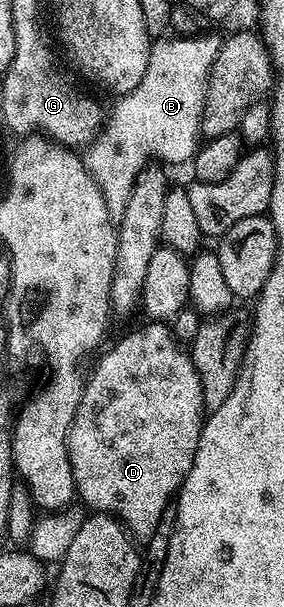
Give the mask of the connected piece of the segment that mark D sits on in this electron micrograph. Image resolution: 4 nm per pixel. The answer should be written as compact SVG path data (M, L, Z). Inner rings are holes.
M151 320L146 323L148 326L139 326L136 330L131 330L99 363L95 366L91 378L86 379L83 387L83 395L77 404L77 412L71 421L71 427L67 433L67 455L69 456L69 464L73 468L73 480L78 497L83 497L82 505L84 507L92 506L92 511L101 514L110 514L123 523L128 535L132 539L138 540L140 543L146 544L153 532L156 531L157 524L164 521L166 512L172 505L173 499L176 497L177 491L183 485L183 481L187 479L189 468L193 468L193 460L197 452L197 444L199 443L199 433L203 431L204 408L203 393L201 392L201 382L197 376L197 368L191 363L191 355L186 349L179 350L179 342L171 335L170 325L164 324L159 320Z

